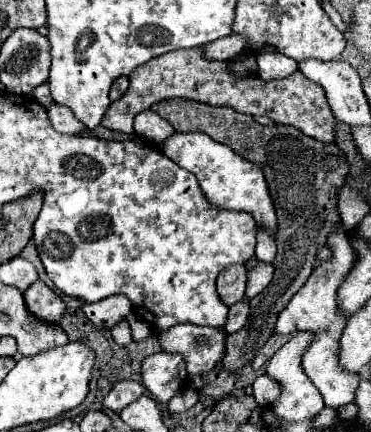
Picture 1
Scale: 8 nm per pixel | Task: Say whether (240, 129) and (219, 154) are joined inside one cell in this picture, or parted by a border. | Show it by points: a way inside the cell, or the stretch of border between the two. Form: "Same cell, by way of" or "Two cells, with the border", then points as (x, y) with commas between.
Two cells, with the border (174, 132), (205, 133), (205, 135), (212, 137), (213, 141), (228, 145), (237, 155), (247, 158), (247, 161), (261, 168), (268, 185), (275, 212)

